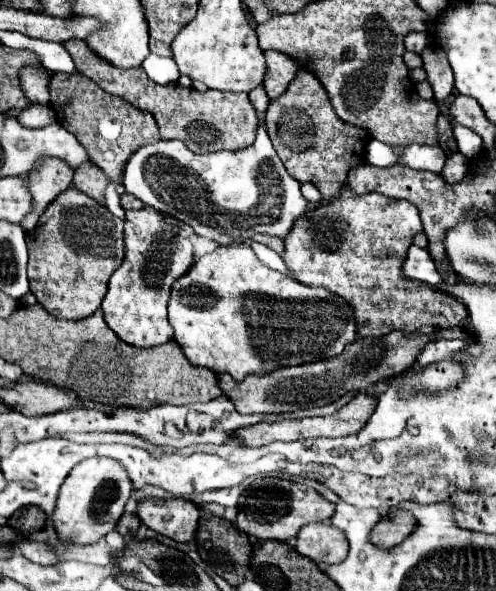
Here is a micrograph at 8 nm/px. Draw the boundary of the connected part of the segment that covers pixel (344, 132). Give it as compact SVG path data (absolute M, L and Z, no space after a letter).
M301 69L289 83L287 91L269 103L265 121L271 143L289 175L293 175L299 183L313 183L321 191L323 199L337 197L349 169L365 161L359 157L365 151L369 133L337 117L325 87L311 71Z

